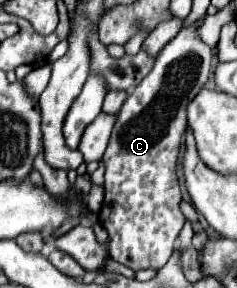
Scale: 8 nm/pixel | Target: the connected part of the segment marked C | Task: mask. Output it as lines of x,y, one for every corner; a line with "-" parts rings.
205,16
185,26
159,52
153,70
123,102
103,154
105,200
99,212
99,224
109,234
111,258
135,272
163,268
185,224
185,216
179,210
181,190
175,162
181,136
187,130
185,108
211,74
211,48
197,34

